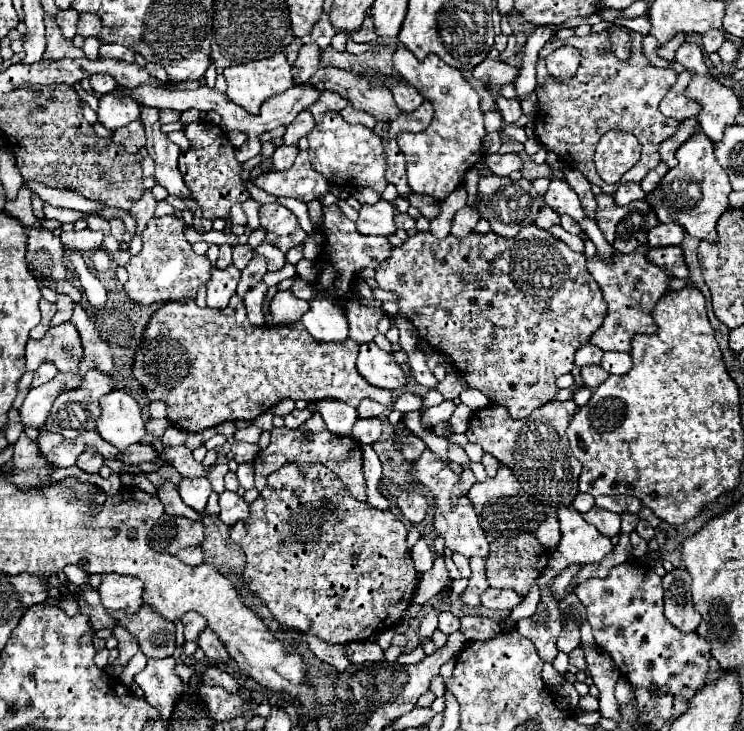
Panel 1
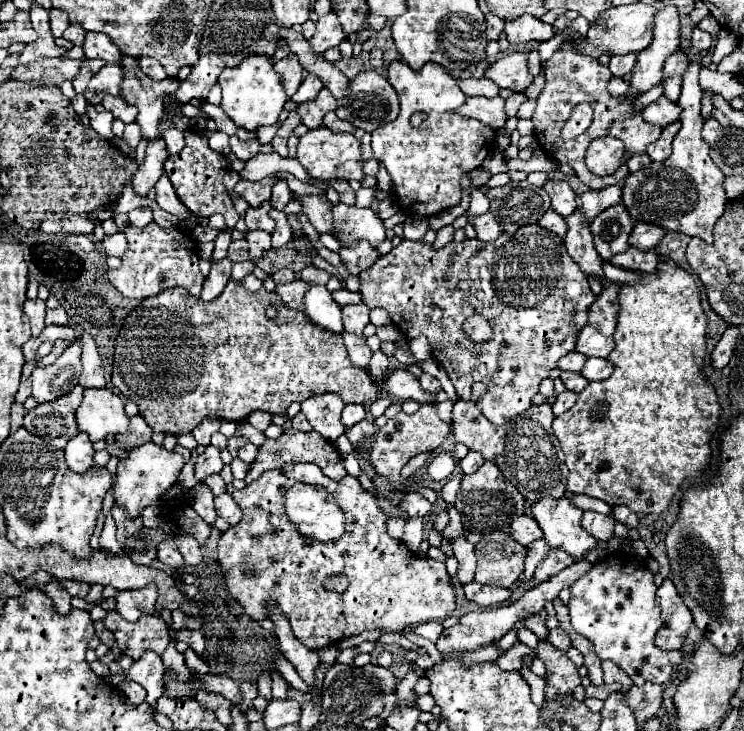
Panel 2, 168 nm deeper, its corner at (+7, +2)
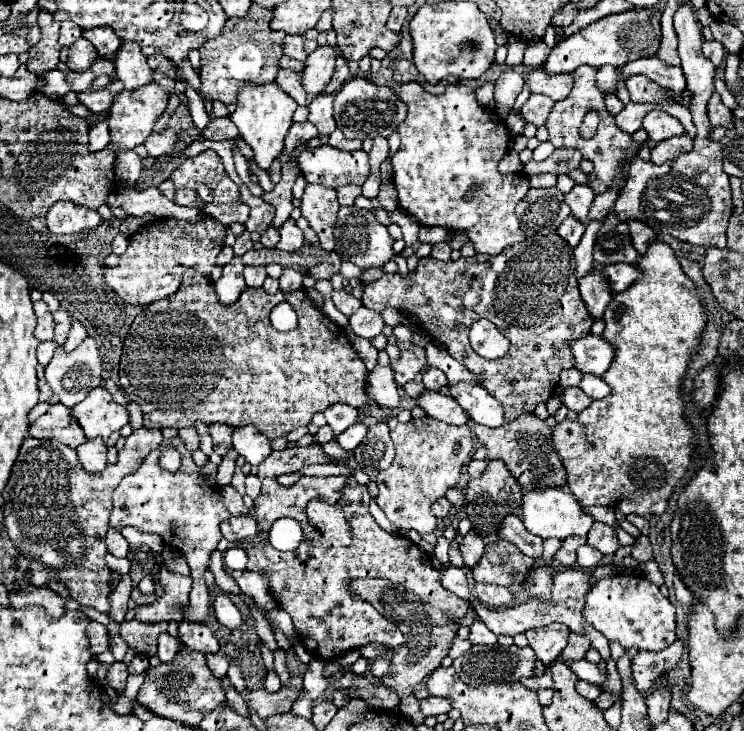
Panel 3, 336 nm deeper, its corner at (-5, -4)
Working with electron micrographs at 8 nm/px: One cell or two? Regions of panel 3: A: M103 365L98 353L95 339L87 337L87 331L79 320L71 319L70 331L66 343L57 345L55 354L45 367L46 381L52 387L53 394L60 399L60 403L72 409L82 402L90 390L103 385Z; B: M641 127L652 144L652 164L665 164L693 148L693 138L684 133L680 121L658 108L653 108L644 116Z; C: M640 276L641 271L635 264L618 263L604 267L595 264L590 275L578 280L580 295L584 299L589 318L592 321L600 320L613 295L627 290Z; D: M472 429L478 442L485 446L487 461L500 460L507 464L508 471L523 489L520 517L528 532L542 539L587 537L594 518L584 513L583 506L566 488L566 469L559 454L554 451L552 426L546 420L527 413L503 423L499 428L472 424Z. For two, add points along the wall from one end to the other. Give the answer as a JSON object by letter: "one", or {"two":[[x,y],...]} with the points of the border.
{"A":{"two":[[87,337],[70,351],[67,351],[63,345]]},"B":{"two":[[685,133],[667,137],[652,144]]},"C":{"two":[[603,267],[602,274],[607,281],[612,295]]},"D":{"two":[[565,488],[563,486],[546,486],[523,489]]}}

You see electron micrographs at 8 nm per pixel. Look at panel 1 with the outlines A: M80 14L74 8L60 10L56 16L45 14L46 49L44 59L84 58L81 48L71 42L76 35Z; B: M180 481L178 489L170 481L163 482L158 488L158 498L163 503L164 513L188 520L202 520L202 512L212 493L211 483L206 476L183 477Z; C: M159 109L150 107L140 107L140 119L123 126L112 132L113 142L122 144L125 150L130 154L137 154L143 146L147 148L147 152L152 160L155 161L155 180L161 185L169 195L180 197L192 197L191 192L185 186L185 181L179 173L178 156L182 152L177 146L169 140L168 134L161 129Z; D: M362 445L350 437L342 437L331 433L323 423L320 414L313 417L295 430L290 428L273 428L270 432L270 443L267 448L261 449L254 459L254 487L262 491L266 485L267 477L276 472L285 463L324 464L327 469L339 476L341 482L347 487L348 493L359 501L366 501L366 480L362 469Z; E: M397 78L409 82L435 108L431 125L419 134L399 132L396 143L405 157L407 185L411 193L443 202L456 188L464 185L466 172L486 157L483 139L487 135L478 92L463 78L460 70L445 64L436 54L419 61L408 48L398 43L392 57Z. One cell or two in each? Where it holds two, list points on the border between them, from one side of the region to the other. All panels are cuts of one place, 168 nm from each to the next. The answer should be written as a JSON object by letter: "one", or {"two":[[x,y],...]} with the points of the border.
{"A":{"two":[[54,16],[61,34],[71,40]]},"B":{"two":[[178,489],[181,500],[201,513]]},"C":{"two":[[139,119],[142,121],[145,134],[144,146]]},"D":"one","E":"one"}

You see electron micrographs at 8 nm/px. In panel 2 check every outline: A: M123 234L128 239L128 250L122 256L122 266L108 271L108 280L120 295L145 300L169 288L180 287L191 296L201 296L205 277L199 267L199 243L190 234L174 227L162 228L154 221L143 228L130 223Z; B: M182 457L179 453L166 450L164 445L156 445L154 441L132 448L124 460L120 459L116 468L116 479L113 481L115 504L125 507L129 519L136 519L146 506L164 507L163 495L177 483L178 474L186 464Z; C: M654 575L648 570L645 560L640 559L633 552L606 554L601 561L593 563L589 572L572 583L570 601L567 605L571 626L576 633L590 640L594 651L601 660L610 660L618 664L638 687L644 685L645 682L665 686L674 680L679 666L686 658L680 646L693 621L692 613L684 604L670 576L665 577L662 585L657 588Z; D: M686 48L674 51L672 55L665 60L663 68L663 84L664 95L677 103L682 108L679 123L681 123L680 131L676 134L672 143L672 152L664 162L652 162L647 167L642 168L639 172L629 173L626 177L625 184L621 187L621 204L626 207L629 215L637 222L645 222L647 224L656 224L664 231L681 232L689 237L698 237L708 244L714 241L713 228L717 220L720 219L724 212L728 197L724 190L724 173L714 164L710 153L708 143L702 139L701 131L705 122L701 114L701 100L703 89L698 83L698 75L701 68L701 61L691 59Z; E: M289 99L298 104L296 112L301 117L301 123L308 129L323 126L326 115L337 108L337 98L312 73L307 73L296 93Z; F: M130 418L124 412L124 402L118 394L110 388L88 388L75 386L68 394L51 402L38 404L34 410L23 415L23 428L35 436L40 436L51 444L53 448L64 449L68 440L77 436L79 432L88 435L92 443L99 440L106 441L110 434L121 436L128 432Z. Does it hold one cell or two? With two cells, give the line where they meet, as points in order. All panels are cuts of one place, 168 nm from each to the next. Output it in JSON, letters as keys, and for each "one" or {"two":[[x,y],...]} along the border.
{"A":"one","B":"one","C":{"two":[[657,588],[655,602],[662,623],[656,632],[655,645],[662,649],[679,649]]},"D":{"two":[[690,58],[687,68],[683,73],[677,102]]},"E":{"two":[[324,86],[314,97],[298,104]]},"F":{"two":[[85,389],[80,403],[75,410],[75,421],[79,431]]}}

